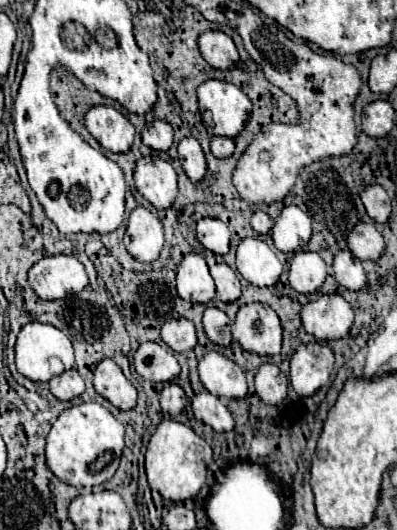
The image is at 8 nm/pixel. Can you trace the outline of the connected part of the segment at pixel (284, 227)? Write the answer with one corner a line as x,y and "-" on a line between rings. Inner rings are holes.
296,205
284,207
270,235
276,249
280,249
282,253
302,251
312,237
312,217

